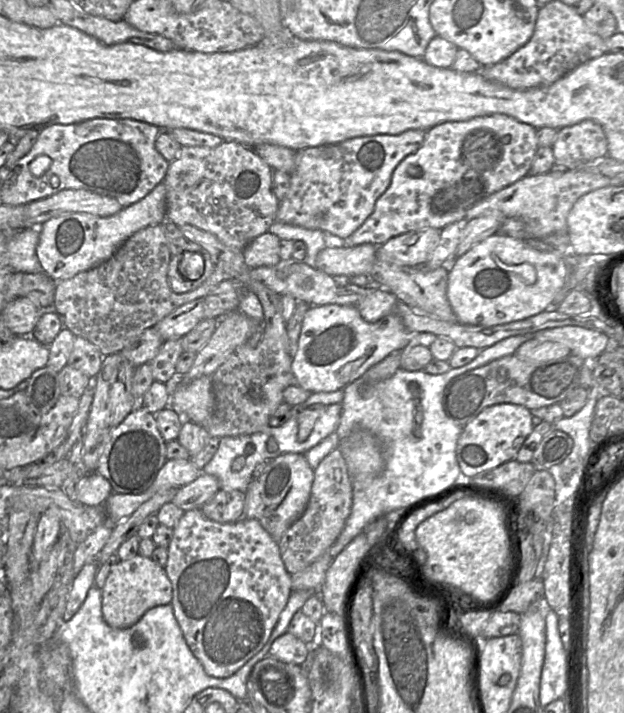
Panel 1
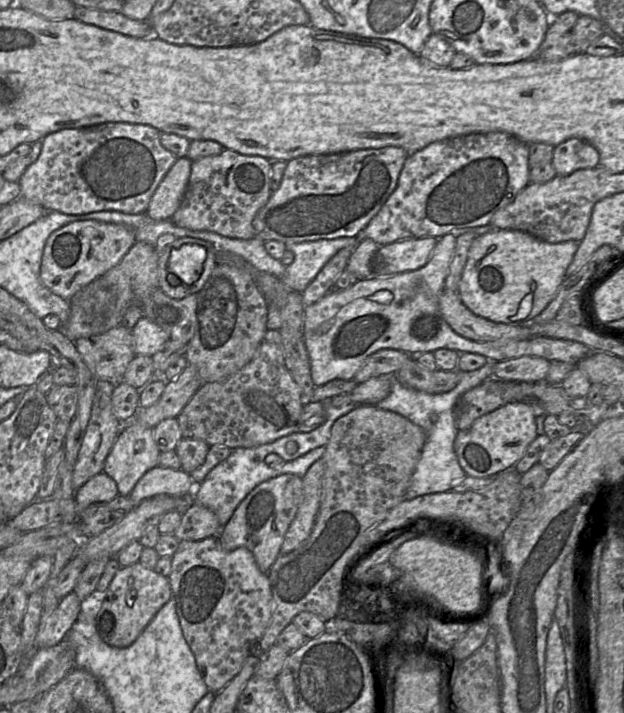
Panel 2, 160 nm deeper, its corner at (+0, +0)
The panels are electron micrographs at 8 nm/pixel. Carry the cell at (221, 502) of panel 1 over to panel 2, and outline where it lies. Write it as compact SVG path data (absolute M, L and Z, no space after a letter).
M194 503L182 515L182 521L173 535L179 541L200 541L220 534L222 526L217 516L200 503Z

